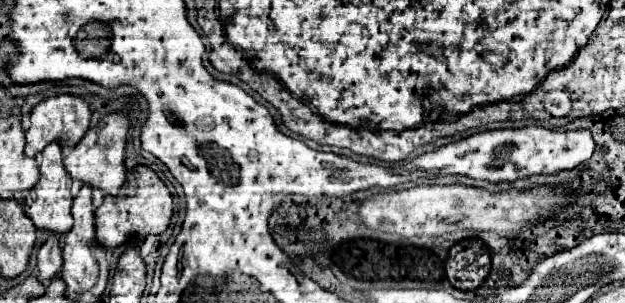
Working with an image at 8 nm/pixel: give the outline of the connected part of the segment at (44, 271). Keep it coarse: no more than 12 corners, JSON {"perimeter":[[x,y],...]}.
{"perimeter":[[57,234],[37,252],[37,280],[47,284],[61,272]]}

